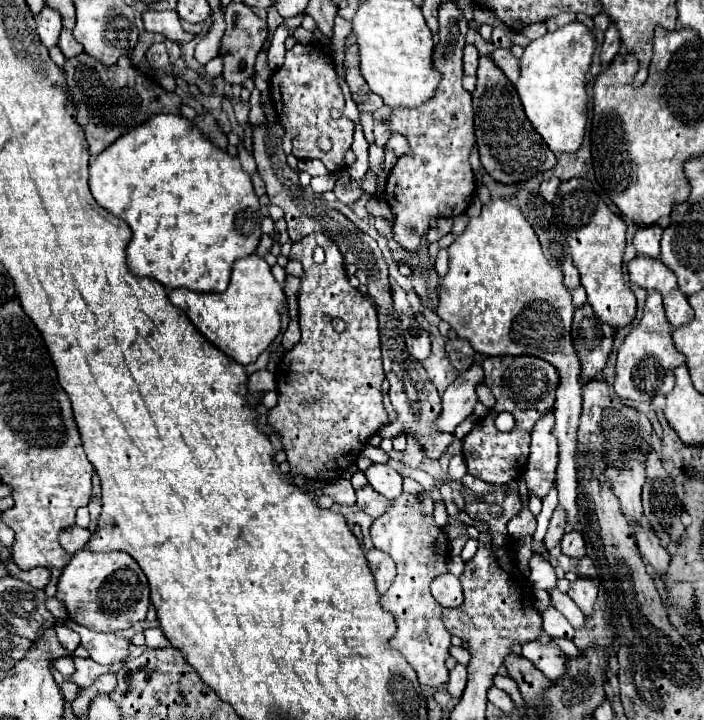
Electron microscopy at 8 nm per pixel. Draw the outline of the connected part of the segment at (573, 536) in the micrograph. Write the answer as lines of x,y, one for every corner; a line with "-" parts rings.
570,531
570,533
566,533
566,535
562,537
560,547
562,547
562,553
568,555
568,557
576,557
576,559
580,559
580,557
586,555
584,539
582,539
580,533
574,533
574,531

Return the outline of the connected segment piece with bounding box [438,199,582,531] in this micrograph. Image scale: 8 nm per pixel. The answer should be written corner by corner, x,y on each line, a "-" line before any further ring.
490,199
482,207
478,217
470,217
466,223
464,233
448,247
450,255
450,269
440,281
440,295
438,295
438,317
456,331
458,337
468,339
472,349
482,355
534,355
548,363
552,363
560,373
560,385
556,391
554,403
554,437
558,441
558,467
556,467
556,491
558,491
558,505
566,511
568,525
578,531
578,481
576,481
576,429
582,411
582,383
580,381
580,361
578,353
572,347
570,327
574,305
570,291
562,283
560,269
550,267
542,253
542,245
532,229
532,225
524,219
520,209
504,199

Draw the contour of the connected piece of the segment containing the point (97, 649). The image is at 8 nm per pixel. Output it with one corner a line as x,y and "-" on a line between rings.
66,619
64,624
74,629
80,639
82,639
82,647
90,653
90,659
100,663
100,665
110,665
110,663
118,663
124,661
128,655
128,641
118,637
118,635
108,635
108,633
98,633
98,631
90,631
86,627
76,625
71,619

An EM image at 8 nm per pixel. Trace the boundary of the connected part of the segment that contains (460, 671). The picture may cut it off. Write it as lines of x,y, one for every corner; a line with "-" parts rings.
456,665
452,671
450,671
450,679
446,683
448,687
448,693
458,699
466,687
466,667
464,665

